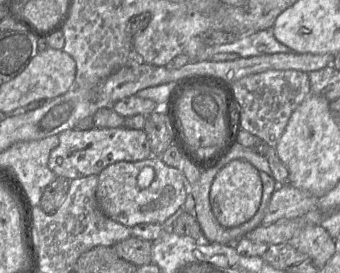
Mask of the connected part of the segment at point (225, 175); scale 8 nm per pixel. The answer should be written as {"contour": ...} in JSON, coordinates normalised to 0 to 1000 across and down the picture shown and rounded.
{"contour":[[[688,582],[656,608],[621,674],[615,736],[626,788],[659,832],[691,832],[735,806],[765,762],[771,663],[762,626],[715,582]]]}

